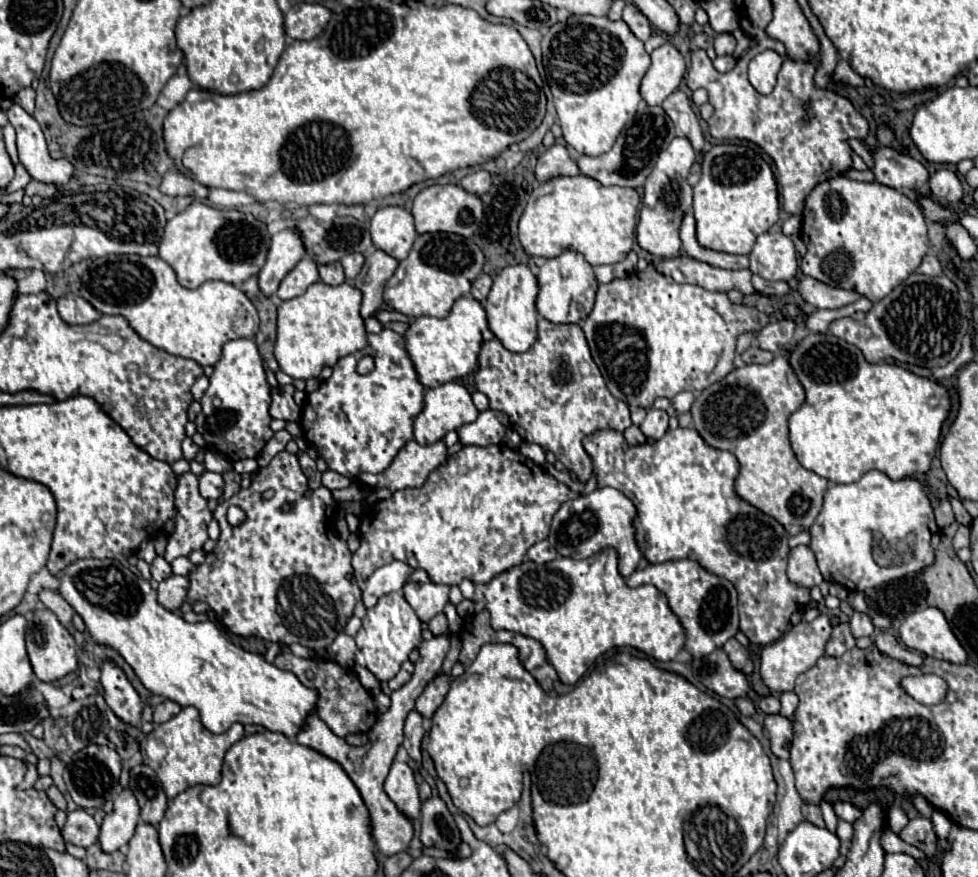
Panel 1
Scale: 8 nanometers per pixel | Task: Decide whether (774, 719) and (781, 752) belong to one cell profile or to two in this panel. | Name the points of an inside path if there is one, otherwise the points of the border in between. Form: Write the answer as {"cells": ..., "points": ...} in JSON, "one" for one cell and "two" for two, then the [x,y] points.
{"cells":"one","points":[[779,752]]}

